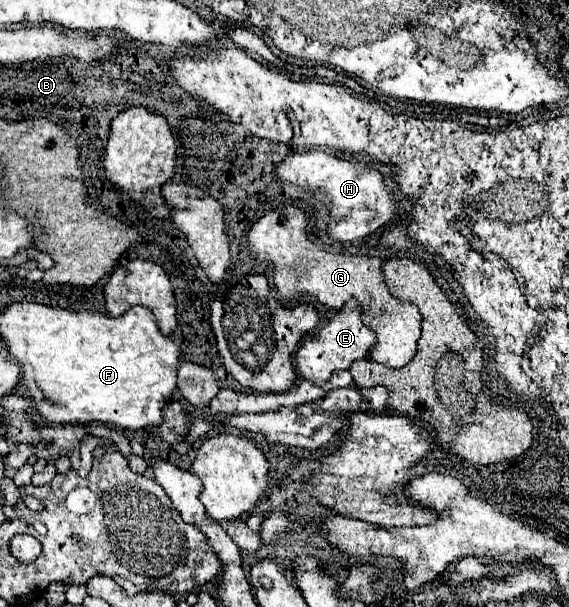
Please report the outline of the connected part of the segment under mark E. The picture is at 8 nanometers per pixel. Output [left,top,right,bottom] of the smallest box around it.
[295,298,375,384]

